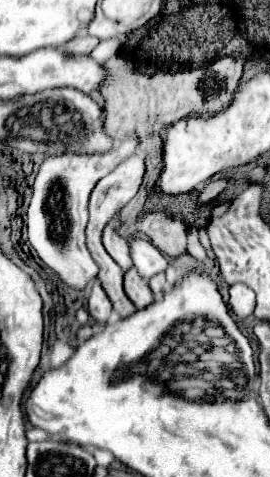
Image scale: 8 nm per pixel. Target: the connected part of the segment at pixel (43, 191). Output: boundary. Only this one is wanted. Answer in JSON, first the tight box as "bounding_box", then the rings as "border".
{"bounding_box":[27,147,131,289],"border":[[[117,147],[105,155],[57,155],[47,157],[39,167],[33,199],[27,209],[27,229],[29,243],[41,257],[41,261],[51,267],[69,287],[83,289],[97,279],[97,263],[91,259],[85,245],[85,225],[87,225],[87,201],[101,177],[111,173],[125,157],[131,153],[125,147]]]}

